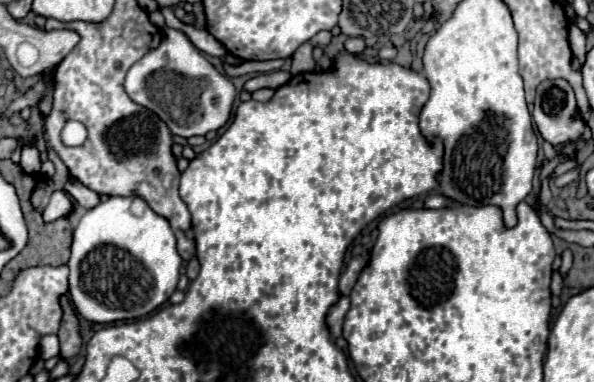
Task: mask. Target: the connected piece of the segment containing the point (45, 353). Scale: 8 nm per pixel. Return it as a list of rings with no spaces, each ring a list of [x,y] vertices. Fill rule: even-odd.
[[[44,335],[44,337],[40,337],[40,341],[38,341],[38,355],[44,361],[48,361],[52,357],[60,357],[58,335]]]

